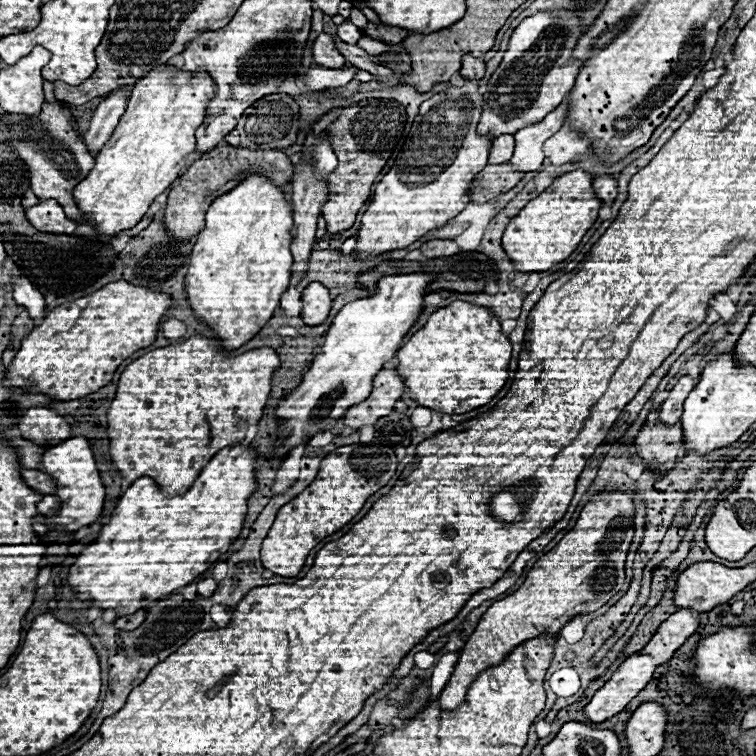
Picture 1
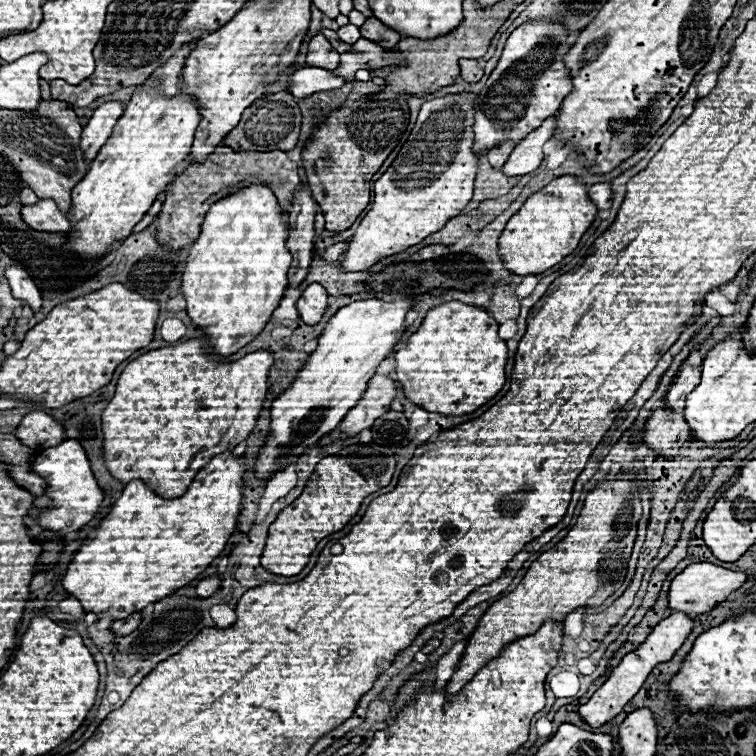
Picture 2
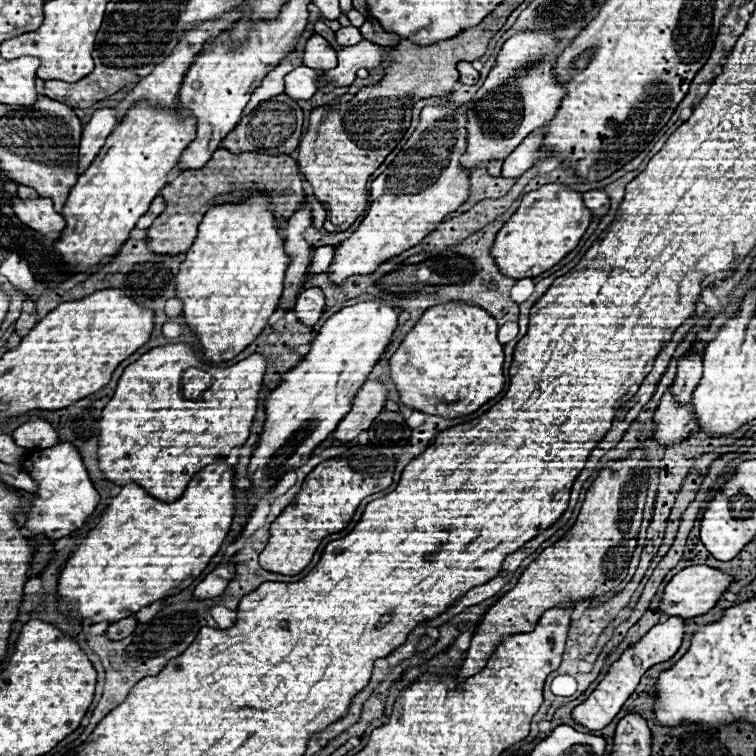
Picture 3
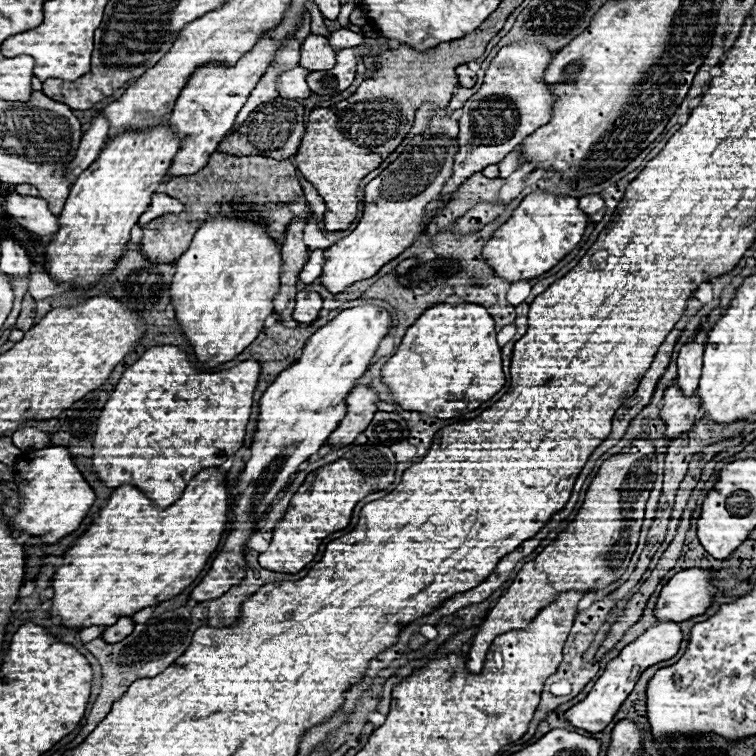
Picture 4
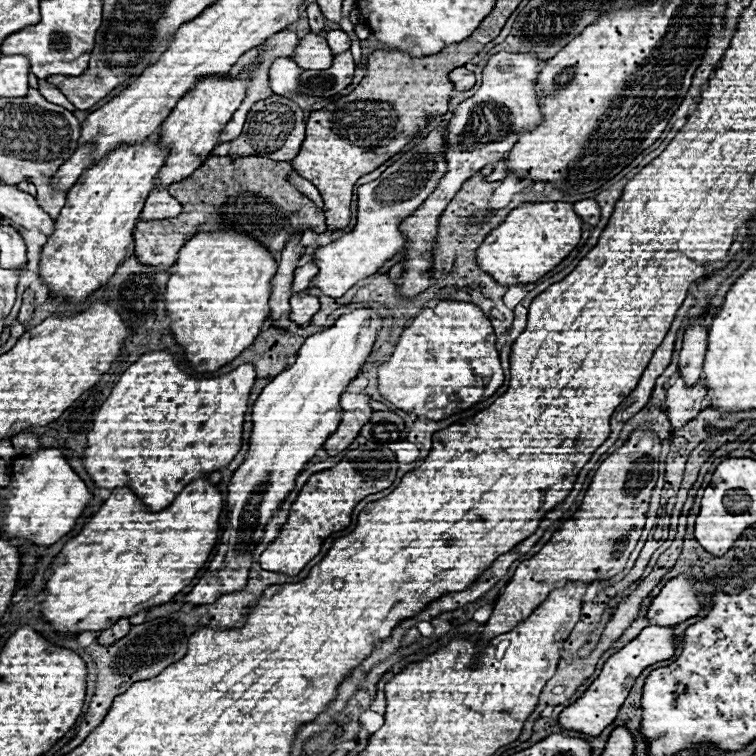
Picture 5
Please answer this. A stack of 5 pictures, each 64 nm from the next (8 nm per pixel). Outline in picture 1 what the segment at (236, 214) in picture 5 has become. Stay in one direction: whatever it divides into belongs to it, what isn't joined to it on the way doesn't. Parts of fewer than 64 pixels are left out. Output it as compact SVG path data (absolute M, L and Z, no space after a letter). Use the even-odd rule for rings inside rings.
M216 146L214 150L206 152L202 158L198 158L172 186L168 194L168 206L164 214L164 224L176 236L176 240L186 240L196 236L204 228L204 214L214 198L206 198L212 192L220 190L230 180L240 182L248 172L264 172L268 178L276 180L282 188L290 186L294 176L294 164L290 158L278 150L248 150L248 148L236 148L236 146Z

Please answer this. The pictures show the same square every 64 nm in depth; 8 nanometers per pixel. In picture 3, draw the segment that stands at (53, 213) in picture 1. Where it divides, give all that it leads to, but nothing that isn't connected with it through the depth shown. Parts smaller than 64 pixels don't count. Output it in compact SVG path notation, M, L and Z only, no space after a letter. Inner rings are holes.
M36 198L36 200L14 200L16 216L32 230L48 234L48 232L62 232L66 222L62 214L58 214L52 206L50 198Z

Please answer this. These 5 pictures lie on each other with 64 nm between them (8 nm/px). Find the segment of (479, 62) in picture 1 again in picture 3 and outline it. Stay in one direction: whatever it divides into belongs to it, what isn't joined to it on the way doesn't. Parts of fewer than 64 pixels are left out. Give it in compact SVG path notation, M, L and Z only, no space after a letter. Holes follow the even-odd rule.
M460 62L458 70L460 70L460 82L462 84L476 84L480 78L480 72L476 72L472 68L472 62Z

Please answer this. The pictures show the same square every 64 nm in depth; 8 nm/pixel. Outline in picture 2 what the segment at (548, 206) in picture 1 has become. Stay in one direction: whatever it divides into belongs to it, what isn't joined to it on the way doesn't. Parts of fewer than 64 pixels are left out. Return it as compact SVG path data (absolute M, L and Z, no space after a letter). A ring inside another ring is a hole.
M560 176L552 180L540 192L532 194L508 220L498 240L498 252L504 256L504 266L518 276L546 272L576 250L582 234L592 226L596 212L598 208L590 202L586 184L582 184L578 176Z

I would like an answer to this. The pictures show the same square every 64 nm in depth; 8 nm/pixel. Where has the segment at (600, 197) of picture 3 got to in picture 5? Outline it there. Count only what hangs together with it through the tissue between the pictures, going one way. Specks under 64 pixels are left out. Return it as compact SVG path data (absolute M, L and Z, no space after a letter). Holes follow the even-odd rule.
M584 198L580 202L574 204L574 208L580 212L580 216L584 216L584 224L596 226L600 220L600 206L594 198Z

